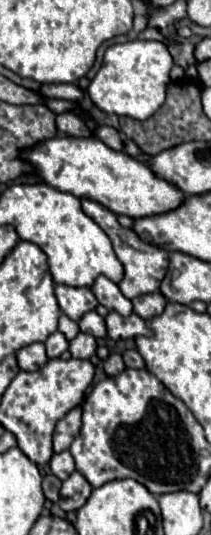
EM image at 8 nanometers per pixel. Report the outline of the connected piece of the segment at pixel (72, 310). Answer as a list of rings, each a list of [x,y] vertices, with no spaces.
[[[56,284],[56,298],[62,312],[72,320],[80,320],[82,314],[94,310],[98,304],[90,288],[74,288],[64,284]]]

